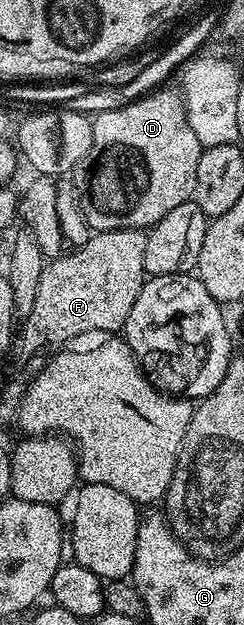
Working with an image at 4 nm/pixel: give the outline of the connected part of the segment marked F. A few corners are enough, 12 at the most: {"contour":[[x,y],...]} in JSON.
{"contour":[[96,232],[44,263],[17,352],[122,333],[147,232]]}

